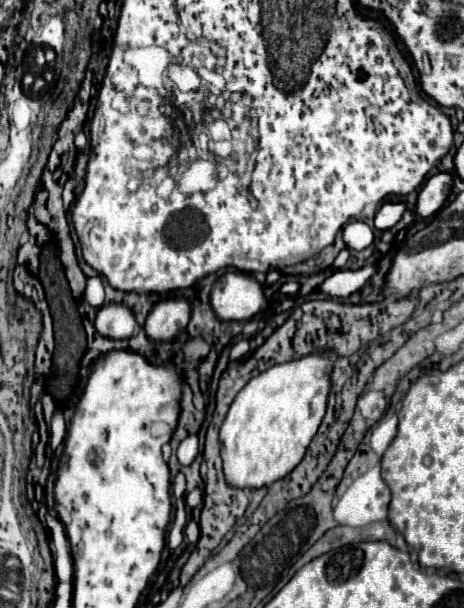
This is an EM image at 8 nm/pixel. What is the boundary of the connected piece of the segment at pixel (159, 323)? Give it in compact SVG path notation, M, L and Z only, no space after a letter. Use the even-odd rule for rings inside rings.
M184 297L158 301L146 317L144 331L152 341L168 341L182 331L190 321L190 303Z

